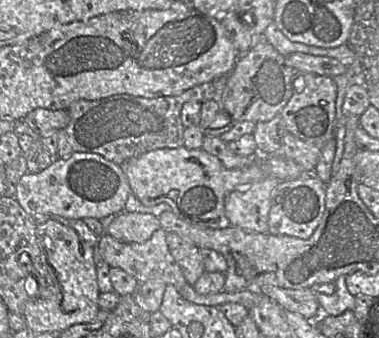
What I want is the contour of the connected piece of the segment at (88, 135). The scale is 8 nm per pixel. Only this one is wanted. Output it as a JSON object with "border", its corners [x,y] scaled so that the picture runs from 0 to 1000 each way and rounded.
{"border":[[[578,231],[557,243],[517,251],[496,266],[488,266],[472,281],[456,281],[456,284],[427,284],[417,290],[383,290],[383,287],[351,284],[340,278],[319,278],[319,281],[301,281],[301,284],[293,284],[277,293],[253,296],[253,299],[211,296],[206,302],[198,302],[177,322],[177,328],[182,331],[182,343],[185,343],[182,367],[177,370],[172,382],[156,388],[153,464],[179,467],[195,453],[214,453],[214,450],[253,453],[303,485],[325,488],[338,473],[354,464],[369,462],[385,450],[401,447],[401,444],[425,441],[425,438],[483,435],[485,432],[485,385],[488,385],[488,373],[483,370],[478,358],[478,322],[483,311],[496,299],[520,299],[520,302],[536,305],[549,296],[562,296],[565,275],[570,269],[567,240],[575,234]]]}

